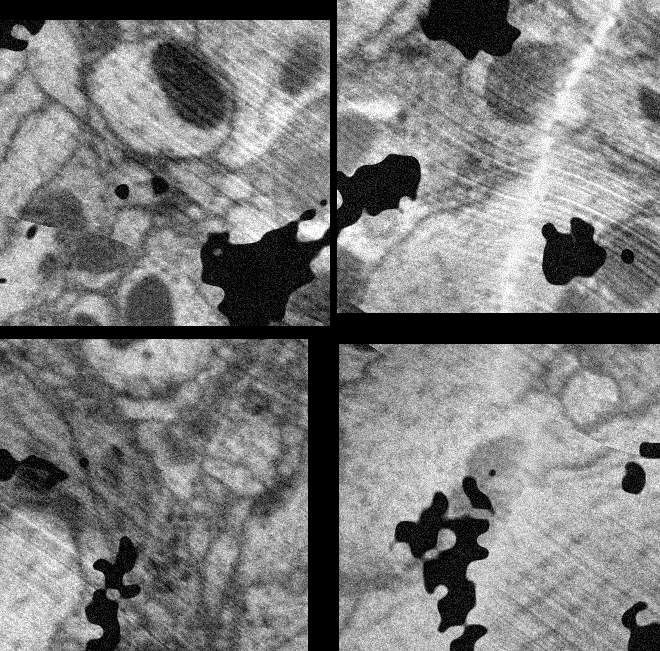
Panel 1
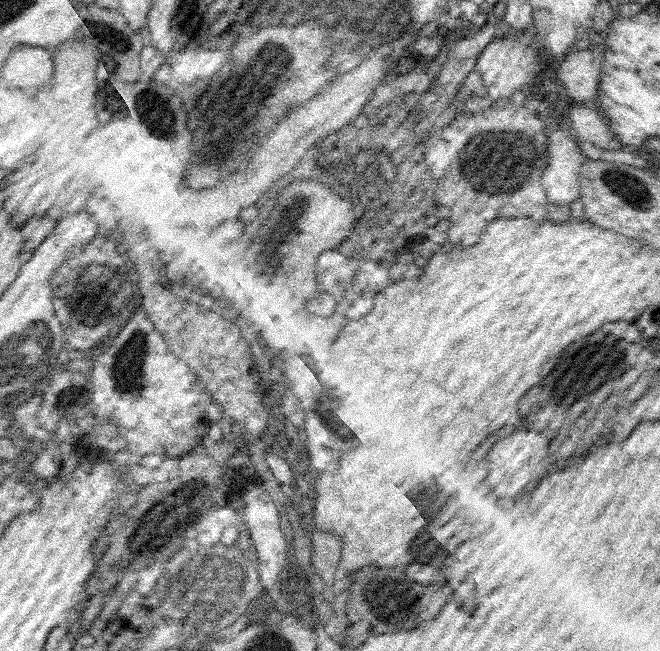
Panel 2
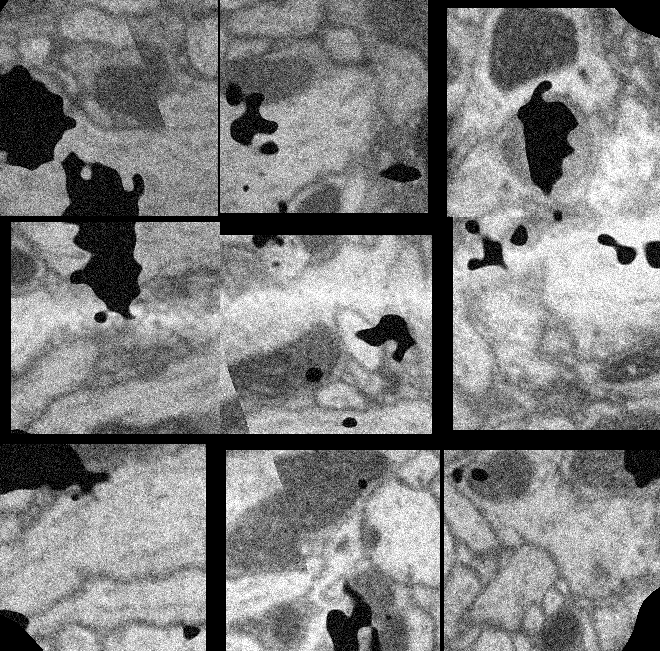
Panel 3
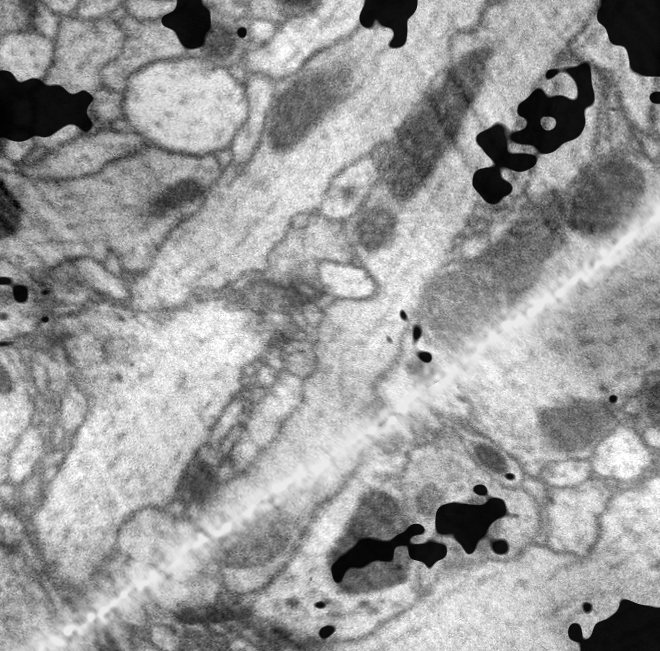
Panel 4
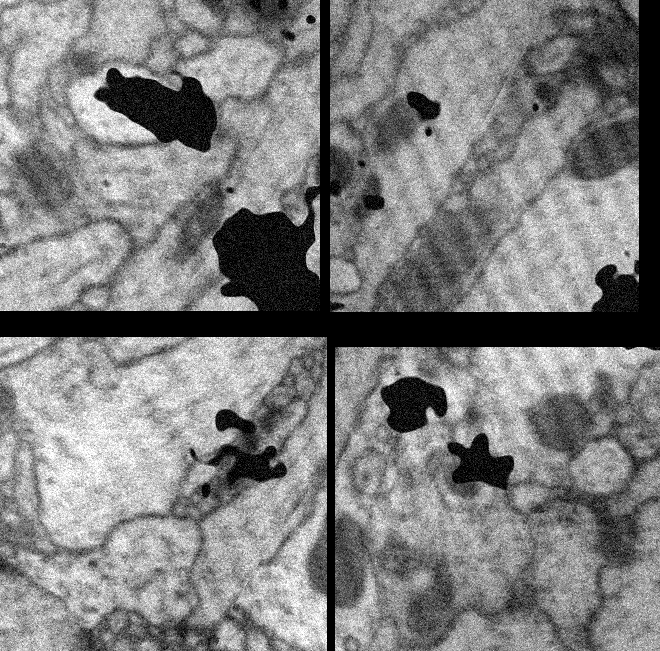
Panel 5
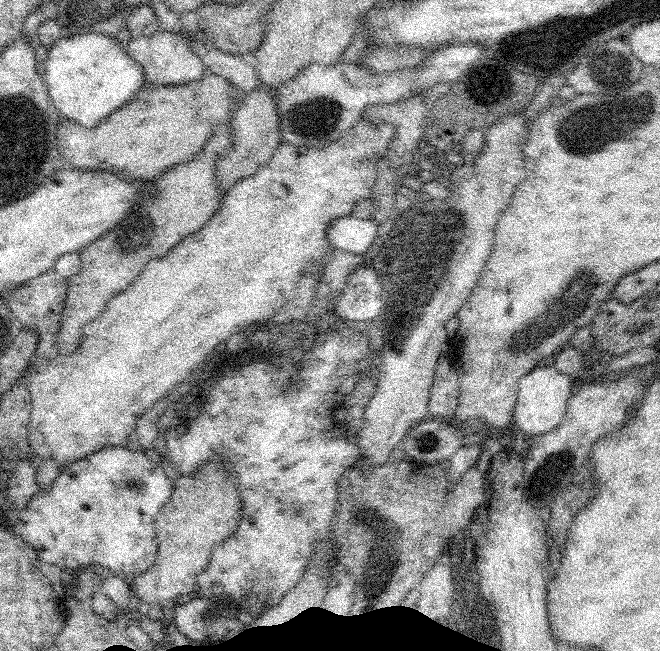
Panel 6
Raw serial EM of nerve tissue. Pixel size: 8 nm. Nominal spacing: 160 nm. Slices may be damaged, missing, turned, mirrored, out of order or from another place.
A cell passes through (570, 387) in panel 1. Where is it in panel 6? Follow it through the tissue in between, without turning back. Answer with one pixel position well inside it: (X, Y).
(542, 400)

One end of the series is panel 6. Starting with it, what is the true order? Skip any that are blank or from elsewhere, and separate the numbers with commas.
6, 5, 4, 3, 2, 1

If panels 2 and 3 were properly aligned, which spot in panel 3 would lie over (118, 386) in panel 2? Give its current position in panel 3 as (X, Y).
(555, 362)

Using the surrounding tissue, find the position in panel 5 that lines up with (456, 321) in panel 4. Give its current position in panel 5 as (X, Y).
(432, 269)

